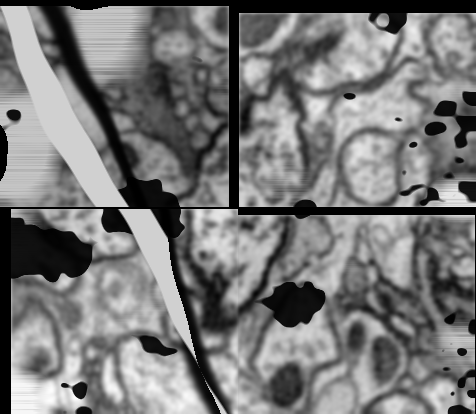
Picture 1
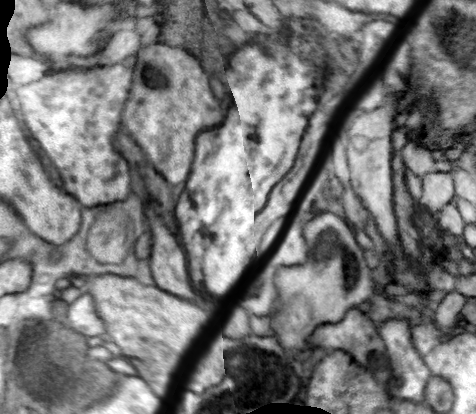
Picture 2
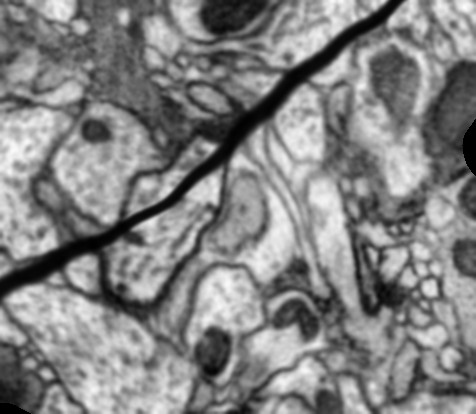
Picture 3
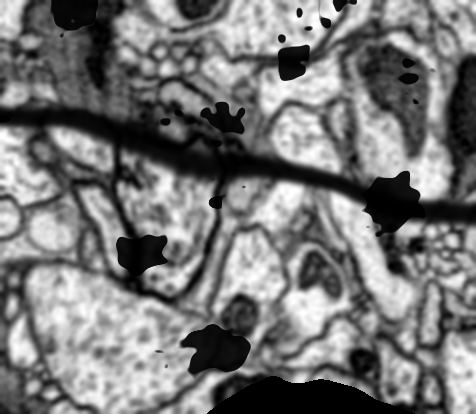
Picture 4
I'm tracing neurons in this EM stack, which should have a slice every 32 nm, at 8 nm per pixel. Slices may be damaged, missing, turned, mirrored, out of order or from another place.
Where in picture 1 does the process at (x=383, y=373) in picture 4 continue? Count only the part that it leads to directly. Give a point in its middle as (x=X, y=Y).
(x=442, y=392)

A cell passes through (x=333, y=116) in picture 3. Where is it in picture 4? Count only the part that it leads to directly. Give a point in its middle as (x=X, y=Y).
(x=338, y=117)

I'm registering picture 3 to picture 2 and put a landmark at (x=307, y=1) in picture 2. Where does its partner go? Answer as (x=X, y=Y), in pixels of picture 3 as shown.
(x=249, y=76)

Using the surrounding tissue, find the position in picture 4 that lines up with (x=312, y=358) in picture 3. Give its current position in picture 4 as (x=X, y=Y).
(x=344, y=321)

